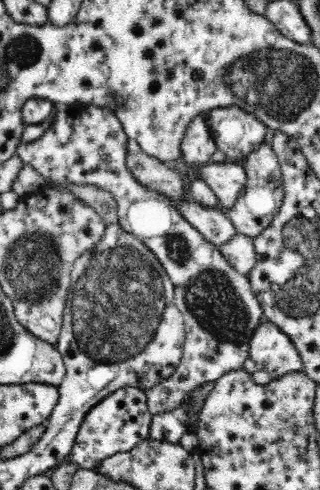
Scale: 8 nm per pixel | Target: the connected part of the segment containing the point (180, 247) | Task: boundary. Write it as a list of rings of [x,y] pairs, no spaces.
[[[55,104],[55,118],[42,136],[21,143],[16,154],[46,182],[93,185],[111,191],[117,199],[119,224],[141,239],[161,261],[175,285],[174,302],[184,317],[185,342],[181,364],[169,381],[146,391],[154,415],[175,408],[191,390],[228,372],[243,369],[250,341],[263,322],[264,311],[248,275],[239,274],[203,233],[183,217],[174,201],[137,181],[127,167],[127,136],[121,120],[110,109],[94,105]]]

